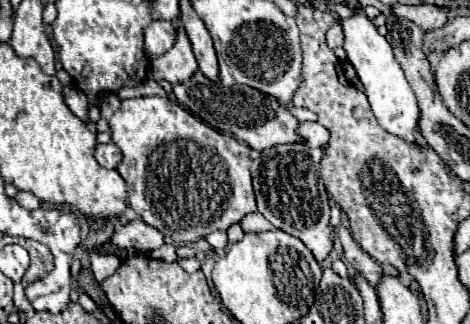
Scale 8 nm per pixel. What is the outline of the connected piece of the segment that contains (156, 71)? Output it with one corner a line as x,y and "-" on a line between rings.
175,19
175,45
163,55
151,61
149,77
155,81
167,79
169,83
187,81
197,71
197,59
191,49
191,41
181,27
179,19

